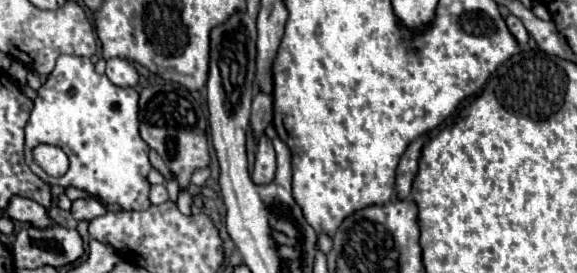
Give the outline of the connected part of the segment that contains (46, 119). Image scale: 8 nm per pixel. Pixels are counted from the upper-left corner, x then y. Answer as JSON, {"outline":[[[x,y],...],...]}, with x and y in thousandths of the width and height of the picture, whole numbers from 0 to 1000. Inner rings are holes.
{"outline":[[[102,205],[95,256],[81,278],[78,308],[64,330],[64,359],[57,374],[61,388],[57,388],[50,447],[43,462],[43,593],[47,593],[47,608],[75,667],[102,674],[109,689],[130,681],[137,696],[147,696],[158,718],[168,718],[182,755],[206,755],[213,769],[255,769],[262,755],[262,733],[258,733],[262,681],[255,667],[262,601],[258,601],[258,571],[255,571],[258,535],[241,498],[237,366],[241,366],[241,344],[231,322],[206,322],[182,271],[168,271],[165,242],[154,212]],[[71,520],[102,535],[116,564],[123,608],[113,645],[88,652],[57,593],[54,549]]]}

